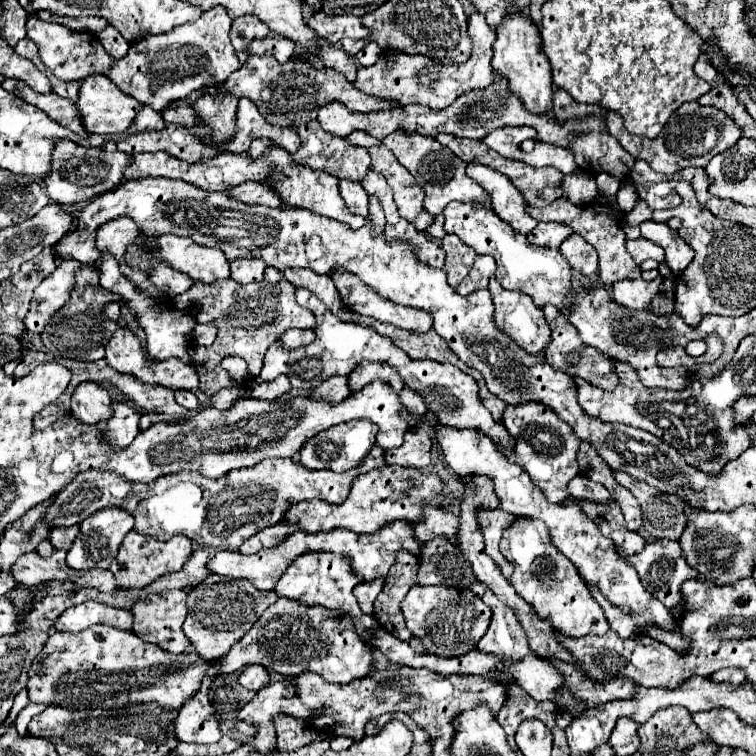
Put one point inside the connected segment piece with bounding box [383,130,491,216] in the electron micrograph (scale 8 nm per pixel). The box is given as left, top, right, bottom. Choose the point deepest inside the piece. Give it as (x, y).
(442, 175)

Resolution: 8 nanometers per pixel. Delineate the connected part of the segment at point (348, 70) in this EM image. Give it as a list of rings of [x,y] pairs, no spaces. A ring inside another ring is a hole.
[[[321,44],[321,50],[319,50],[319,56],[321,60],[325,62],[327,68],[333,68],[333,70],[339,70],[341,74],[347,76],[347,80],[353,84],[355,82],[355,72],[357,72],[357,64],[353,62],[351,56],[345,54],[345,50],[341,48],[333,48],[329,44]]]

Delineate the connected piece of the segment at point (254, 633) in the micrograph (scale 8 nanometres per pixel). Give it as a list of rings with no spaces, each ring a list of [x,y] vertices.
[[[279,598],[263,612],[251,630],[223,658],[219,658],[219,674],[237,672],[245,664],[263,664],[267,670],[281,676],[295,676],[309,670],[327,682],[347,684],[369,674],[371,652],[357,636],[351,618],[343,610],[303,606],[291,598]]]

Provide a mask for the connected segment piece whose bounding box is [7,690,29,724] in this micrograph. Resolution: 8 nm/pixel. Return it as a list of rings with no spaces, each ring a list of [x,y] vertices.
[[[21,690],[21,692],[15,696],[15,704],[13,704],[13,708],[11,708],[9,716],[7,716],[7,724],[9,724],[9,722],[13,722],[13,720],[17,718],[17,714],[23,710],[23,706],[27,706],[27,704],[29,704],[27,690]]]

